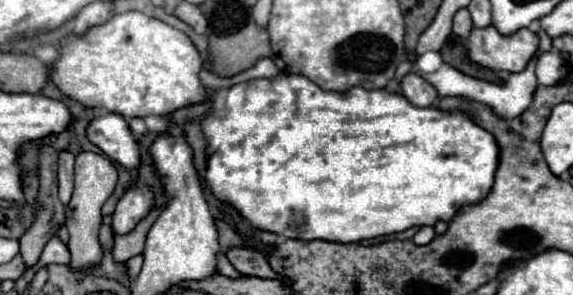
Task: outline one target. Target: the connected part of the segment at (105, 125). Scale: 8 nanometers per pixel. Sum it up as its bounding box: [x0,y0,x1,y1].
[88,113,140,177]

